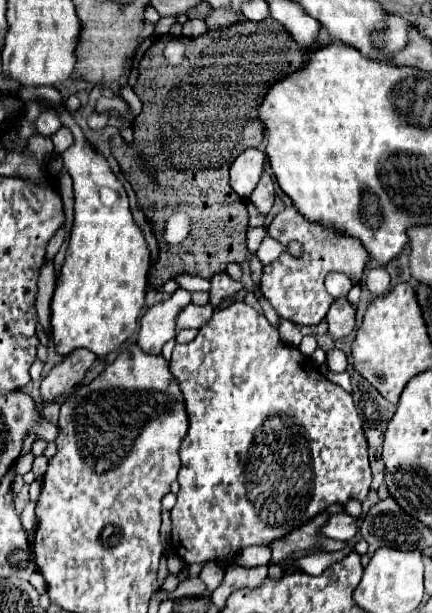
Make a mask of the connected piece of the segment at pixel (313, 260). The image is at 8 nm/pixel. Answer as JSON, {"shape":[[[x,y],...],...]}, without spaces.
{"shape":[[[294,206],[284,208],[268,226],[268,234],[278,240],[284,248],[288,248],[290,242],[302,244],[302,256],[294,258],[288,250],[280,254],[280,258],[268,266],[264,266],[262,284],[260,290],[264,298],[272,304],[276,314],[284,320],[290,320],[294,324],[318,324],[330,306],[334,304],[334,298],[324,288],[324,278],[330,272],[340,272],[346,276],[352,276],[352,282],[358,284],[364,272],[364,266],[368,264],[368,252],[360,244],[360,240],[354,240],[350,236],[342,236],[334,230],[328,230],[320,224],[308,222]]]}

